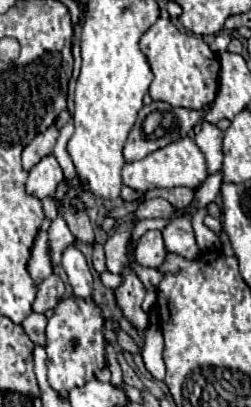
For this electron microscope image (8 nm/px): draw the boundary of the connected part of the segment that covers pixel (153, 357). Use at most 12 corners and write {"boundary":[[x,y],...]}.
{"boundary":[[148,325],[142,359],[154,379],[164,379],[162,333]]}

